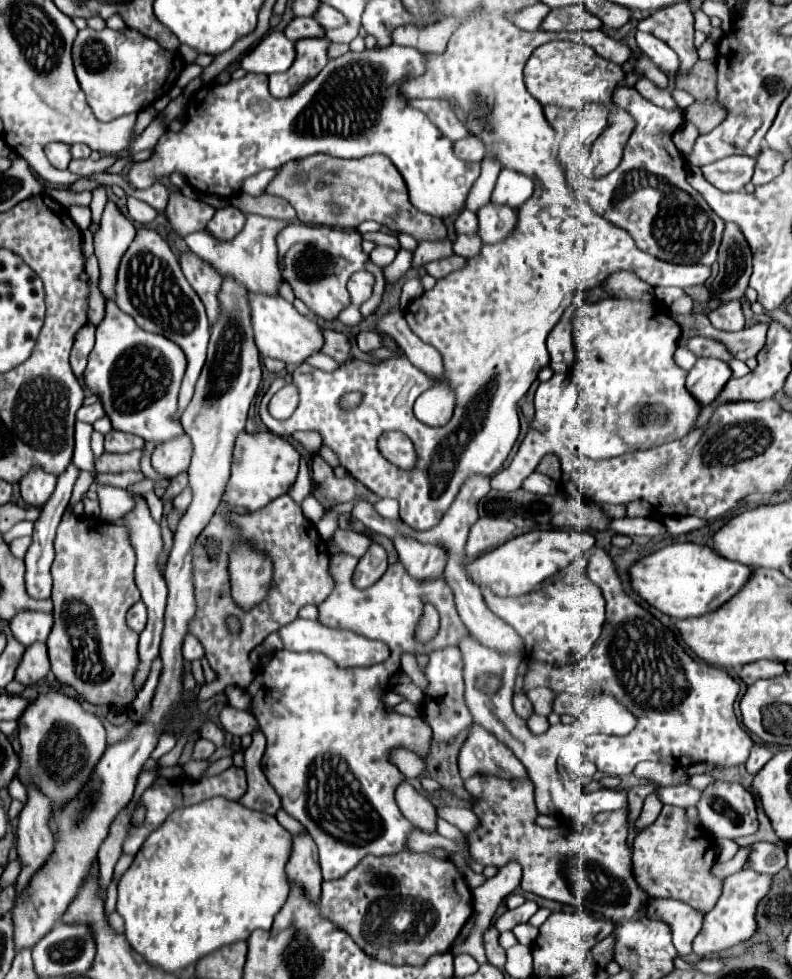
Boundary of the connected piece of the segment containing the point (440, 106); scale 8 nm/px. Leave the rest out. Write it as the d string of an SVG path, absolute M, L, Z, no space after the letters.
M412 99L408 101L410 107L420 109L422 113L426 113L430 117L430 121L442 131L444 137L458 141L468 137L468 129L456 119L452 107L448 101L438 101L438 99Z

